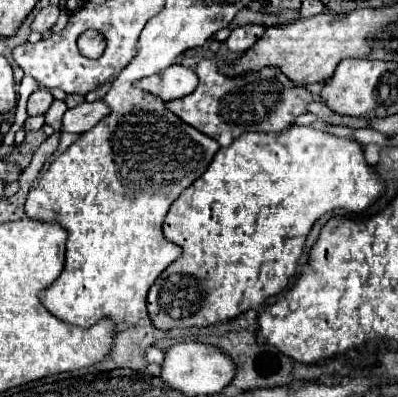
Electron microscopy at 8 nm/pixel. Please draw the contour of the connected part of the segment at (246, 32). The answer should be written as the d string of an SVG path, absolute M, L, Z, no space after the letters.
M243 25L243 27L237 27L231 31L229 39L225 41L227 47L235 53L243 53L247 51L249 47L253 47L253 43L265 33L265 27L263 25Z

